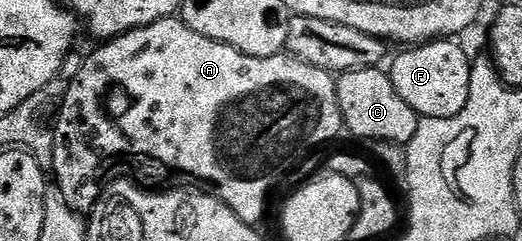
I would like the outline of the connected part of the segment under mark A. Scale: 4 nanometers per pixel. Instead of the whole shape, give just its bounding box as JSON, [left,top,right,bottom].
[52,17,343,225]

